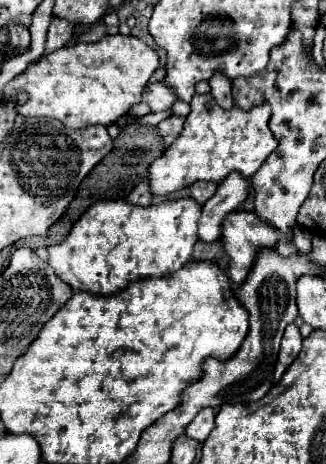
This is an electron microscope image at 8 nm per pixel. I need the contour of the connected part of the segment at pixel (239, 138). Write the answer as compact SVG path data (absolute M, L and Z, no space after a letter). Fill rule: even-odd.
M206 93L206 95L194 95L194 99L190 103L190 109L192 111L186 117L182 133L148 169L148 173L150 173L150 191L154 195L174 193L182 187L190 187L194 181L220 183L230 171L240 171L244 177L252 177L260 169L264 159L278 147L276 139L272 137L272 133L268 129L268 119L270 119L268 101L264 101L262 105L254 105L250 111L244 111L238 105L234 105L234 109L226 111L226 109L220 109L220 105L216 105L216 101L212 101L210 93Z

